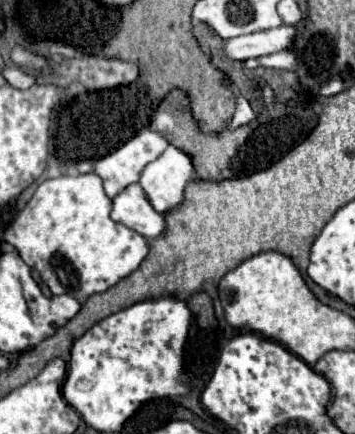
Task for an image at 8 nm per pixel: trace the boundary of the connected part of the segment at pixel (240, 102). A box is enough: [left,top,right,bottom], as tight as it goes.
[229,95,255,129]

